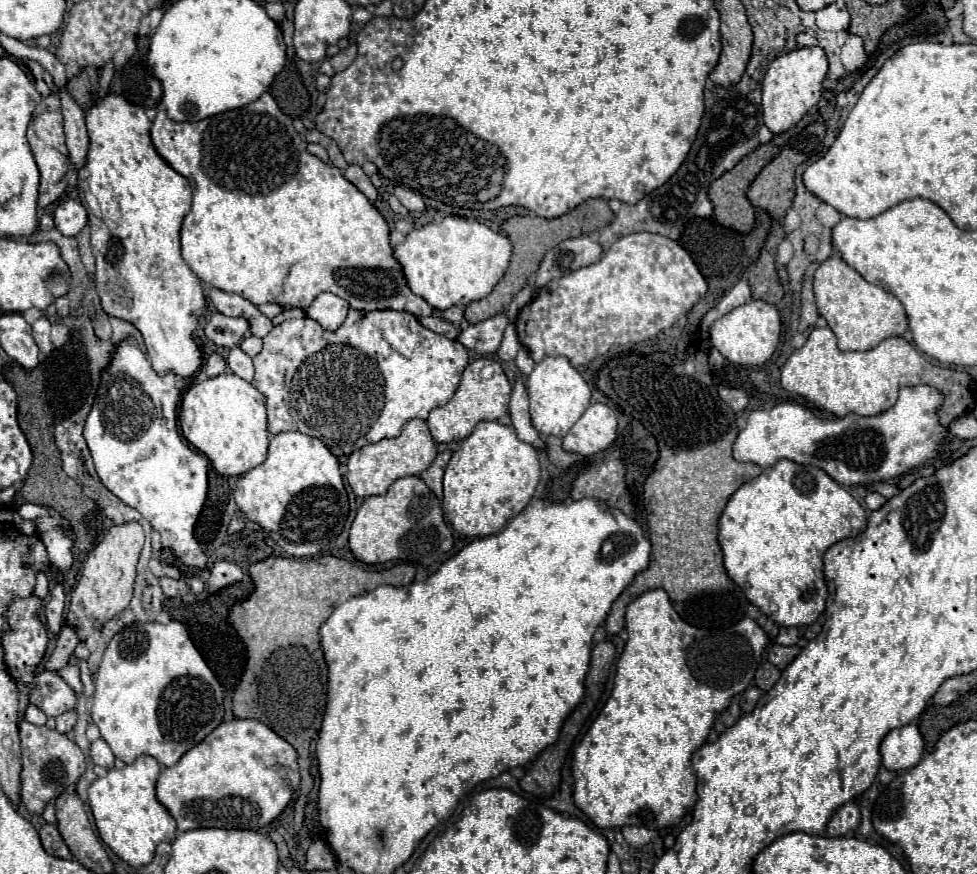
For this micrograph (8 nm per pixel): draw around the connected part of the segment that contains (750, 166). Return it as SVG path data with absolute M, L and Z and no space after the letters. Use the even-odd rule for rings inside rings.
M771 140L769 144L763 144L757 150L753 150L751 154L747 154L733 170L725 172L721 178L717 178L717 182L713 182L713 186L709 188L709 200L713 204L713 218L721 226L733 228L733 230L737 230L741 234L751 232L751 228L755 224L755 210L753 210L753 206L749 204L749 200L745 196L747 188L755 180L755 176L761 172L761 168L767 166L779 154L779 150L781 150L781 146L777 146L777 142Z

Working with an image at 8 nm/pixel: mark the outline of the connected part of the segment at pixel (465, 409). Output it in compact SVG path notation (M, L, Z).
M477 358L475 362L471 362L465 368L465 372L461 376L461 384L459 384L457 392L453 394L453 398L445 406L431 410L431 414L427 418L427 426L429 426L433 440L435 442L465 440L473 432L477 422L497 420L503 414L507 414L509 396L511 396L511 384L509 384L501 364L493 358Z

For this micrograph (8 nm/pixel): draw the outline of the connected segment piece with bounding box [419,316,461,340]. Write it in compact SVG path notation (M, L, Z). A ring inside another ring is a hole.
M428 316L419 318L419 321L425 328L444 335L445 338L449 338L449 340L457 340L457 338L459 338L459 332L461 332L461 330L459 330L459 326L455 326L455 324L447 322L447 320Z

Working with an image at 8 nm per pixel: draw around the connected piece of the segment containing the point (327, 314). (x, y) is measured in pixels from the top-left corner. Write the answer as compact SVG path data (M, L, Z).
M323 292L319 294L311 306L305 308L305 314L319 322L325 330L337 330L343 320L347 318L347 312L349 312L349 302L345 302L343 298L331 294L331 292Z

